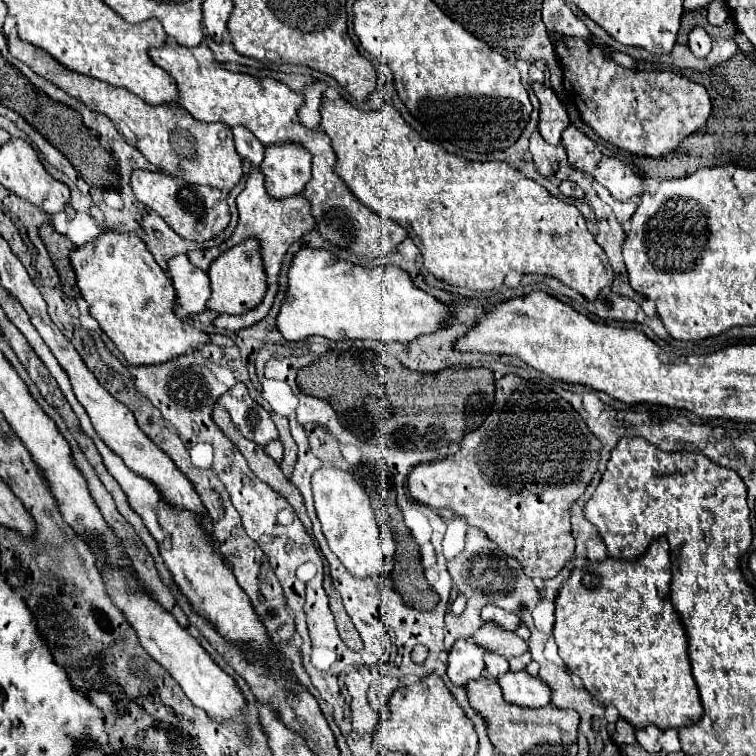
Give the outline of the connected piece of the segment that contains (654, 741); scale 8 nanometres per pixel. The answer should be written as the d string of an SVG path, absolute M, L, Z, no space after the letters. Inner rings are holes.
M646 725L646 727L636 727L636 741L646 749L646 751L660 751L662 745L658 741L660 729L656 725Z

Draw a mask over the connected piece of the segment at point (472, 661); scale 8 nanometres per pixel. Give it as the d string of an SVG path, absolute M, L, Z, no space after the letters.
M458 639L448 655L448 677L456 685L466 685L470 679L478 679L484 671L484 649L472 639Z

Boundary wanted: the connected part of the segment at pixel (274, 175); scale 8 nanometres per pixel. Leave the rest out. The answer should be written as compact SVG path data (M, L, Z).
M288 141L284 145L268 145L260 169L266 175L270 195L282 199L302 193L312 175L312 159L308 149Z

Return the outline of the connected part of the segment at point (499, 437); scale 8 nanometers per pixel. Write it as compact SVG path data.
M504 375L502 379L496 381L496 403L492 407L492 413L488 415L488 419L472 433L468 433L462 443L460 443L460 451L452 457L446 457L442 461L432 461L432 463L420 463L412 469L412 473L408 475L408 491L410 491L410 497L414 497L416 501L432 507L432 509L442 509L442 507L448 507L452 509L456 515L460 517L466 517L470 525L476 525L480 527L506 555L510 557L516 557L520 563L522 563L522 569L524 573L530 577L530 579L552 579L560 573L560 569L572 559L574 555L574 537L572 537L572 531L570 531L570 505L584 493L586 485L590 483L592 475L596 473L598 469L598 459L600 459L600 441L588 431L586 423L580 419L580 415L572 409L572 405L562 399L560 395L556 395L554 391L534 383L534 381L526 381L518 375Z

